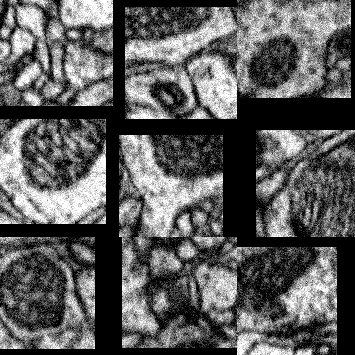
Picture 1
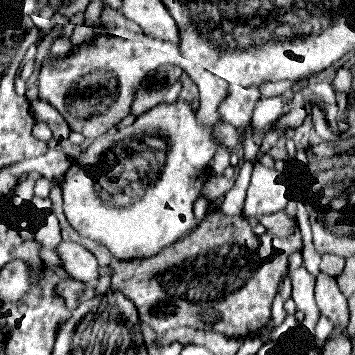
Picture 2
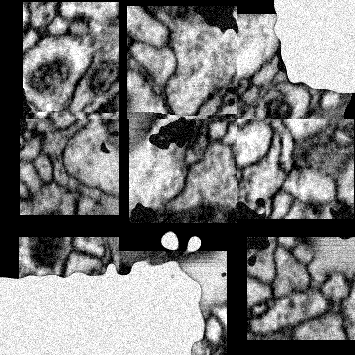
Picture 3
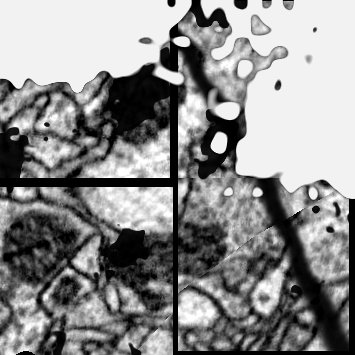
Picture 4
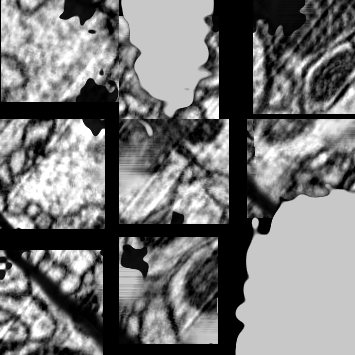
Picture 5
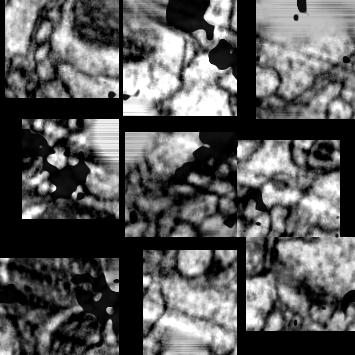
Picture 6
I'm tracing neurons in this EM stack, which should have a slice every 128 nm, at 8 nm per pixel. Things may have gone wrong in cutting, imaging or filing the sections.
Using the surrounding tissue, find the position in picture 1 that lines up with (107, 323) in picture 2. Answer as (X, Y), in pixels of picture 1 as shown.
(325, 203)

